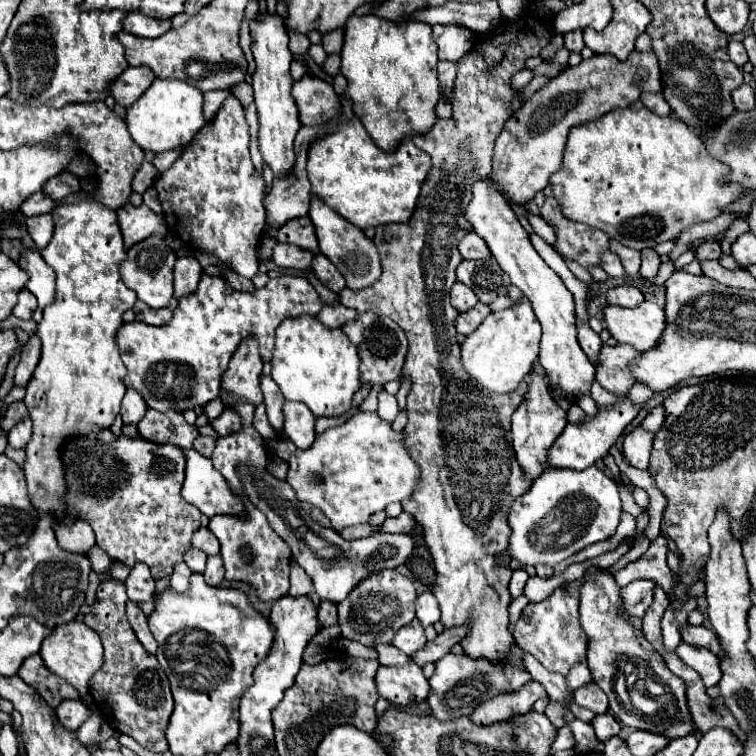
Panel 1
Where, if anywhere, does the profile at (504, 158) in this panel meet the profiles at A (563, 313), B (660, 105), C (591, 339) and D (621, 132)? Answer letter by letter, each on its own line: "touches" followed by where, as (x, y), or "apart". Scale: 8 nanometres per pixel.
A: touches (498, 192)
B: touches (649, 92)
C: apart
D: touches (579, 125)

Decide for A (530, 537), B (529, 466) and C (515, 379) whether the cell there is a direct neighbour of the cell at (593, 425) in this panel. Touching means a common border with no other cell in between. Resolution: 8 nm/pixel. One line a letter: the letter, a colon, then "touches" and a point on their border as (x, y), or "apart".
A: touches (570, 468)
B: touches (552, 444)
C: apart

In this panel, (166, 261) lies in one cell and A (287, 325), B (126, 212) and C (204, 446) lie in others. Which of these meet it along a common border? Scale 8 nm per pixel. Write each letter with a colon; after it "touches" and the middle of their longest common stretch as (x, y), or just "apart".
A: apart
B: touches (146, 238)
C: apart

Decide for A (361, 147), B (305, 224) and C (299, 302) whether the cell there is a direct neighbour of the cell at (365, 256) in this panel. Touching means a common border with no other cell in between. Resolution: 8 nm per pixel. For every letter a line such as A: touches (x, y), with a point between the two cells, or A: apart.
A: touches (337, 212)
B: touches (314, 232)
C: apart

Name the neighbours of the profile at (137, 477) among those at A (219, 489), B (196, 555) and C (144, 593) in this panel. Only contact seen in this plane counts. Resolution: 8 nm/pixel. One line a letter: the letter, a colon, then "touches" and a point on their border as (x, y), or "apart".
A: touches (182, 486)
B: touches (185, 552)
C: touches (147, 566)

